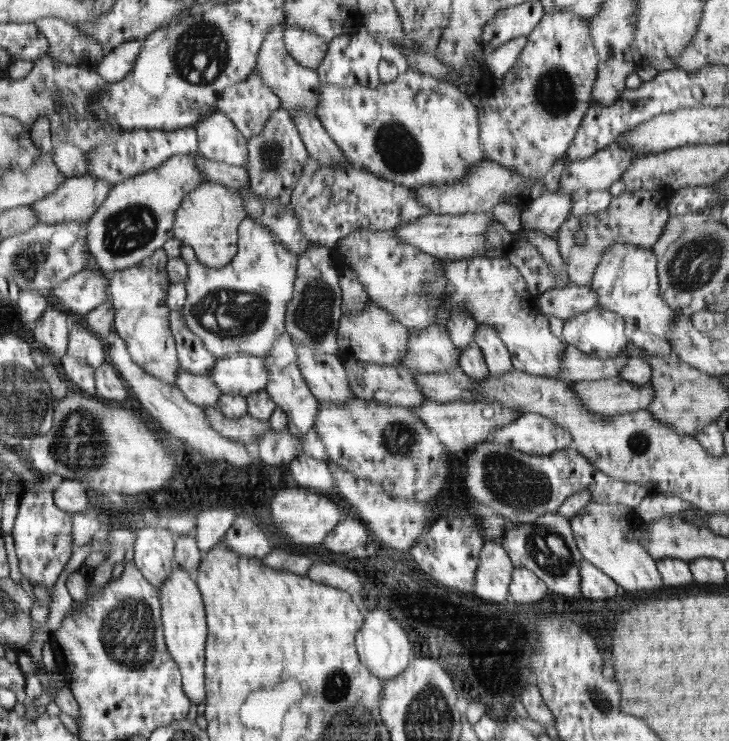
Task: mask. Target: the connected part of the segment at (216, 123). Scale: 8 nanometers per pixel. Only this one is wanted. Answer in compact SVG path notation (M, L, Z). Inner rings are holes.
M217 110L200 119L194 130L198 153L209 160L245 168L248 161L247 140L223 112Z

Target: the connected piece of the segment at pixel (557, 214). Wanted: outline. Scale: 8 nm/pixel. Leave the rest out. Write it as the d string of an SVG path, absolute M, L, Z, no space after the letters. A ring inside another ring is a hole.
M554 192L546 193L533 200L529 207L521 212L523 230L555 238L572 214L572 203L575 199L576 196Z

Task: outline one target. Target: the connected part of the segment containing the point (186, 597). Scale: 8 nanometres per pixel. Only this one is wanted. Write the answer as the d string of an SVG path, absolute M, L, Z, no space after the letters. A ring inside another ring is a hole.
M176 565L173 574L160 586L162 596L162 624L165 624L166 645L176 664L180 668L185 696L194 705L205 702L208 690L205 688L205 649L206 649L206 618L204 604L196 582L188 569Z

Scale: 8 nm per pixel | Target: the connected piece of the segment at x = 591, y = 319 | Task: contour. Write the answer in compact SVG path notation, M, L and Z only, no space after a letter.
M601 306L572 316L561 327L568 345L596 358L613 359L628 341L623 316Z

